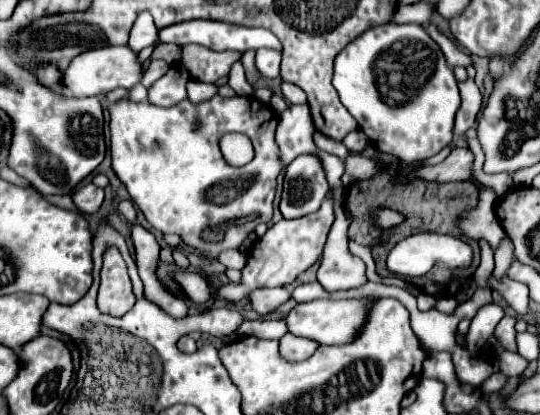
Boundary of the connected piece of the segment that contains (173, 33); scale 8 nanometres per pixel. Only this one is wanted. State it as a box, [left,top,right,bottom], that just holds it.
[159,19,257,53]

